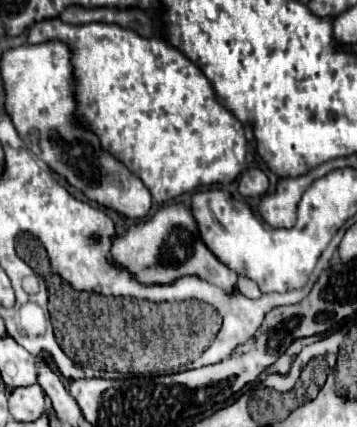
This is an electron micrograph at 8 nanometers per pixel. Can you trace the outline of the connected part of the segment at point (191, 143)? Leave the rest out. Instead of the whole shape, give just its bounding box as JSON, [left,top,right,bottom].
[30,18,246,202]

